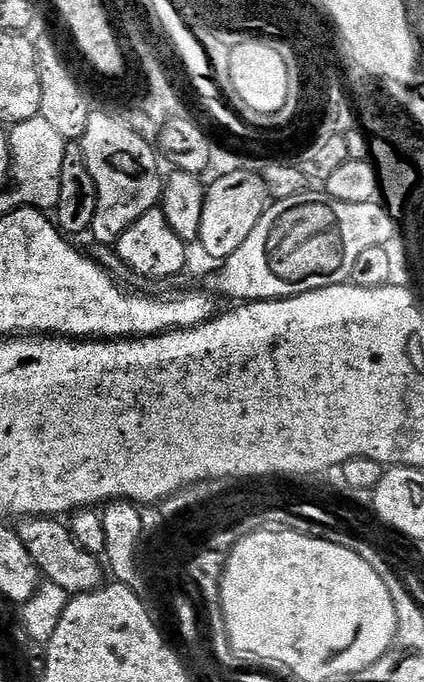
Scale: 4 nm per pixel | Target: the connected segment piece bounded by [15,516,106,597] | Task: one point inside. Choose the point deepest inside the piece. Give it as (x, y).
(60, 558)

